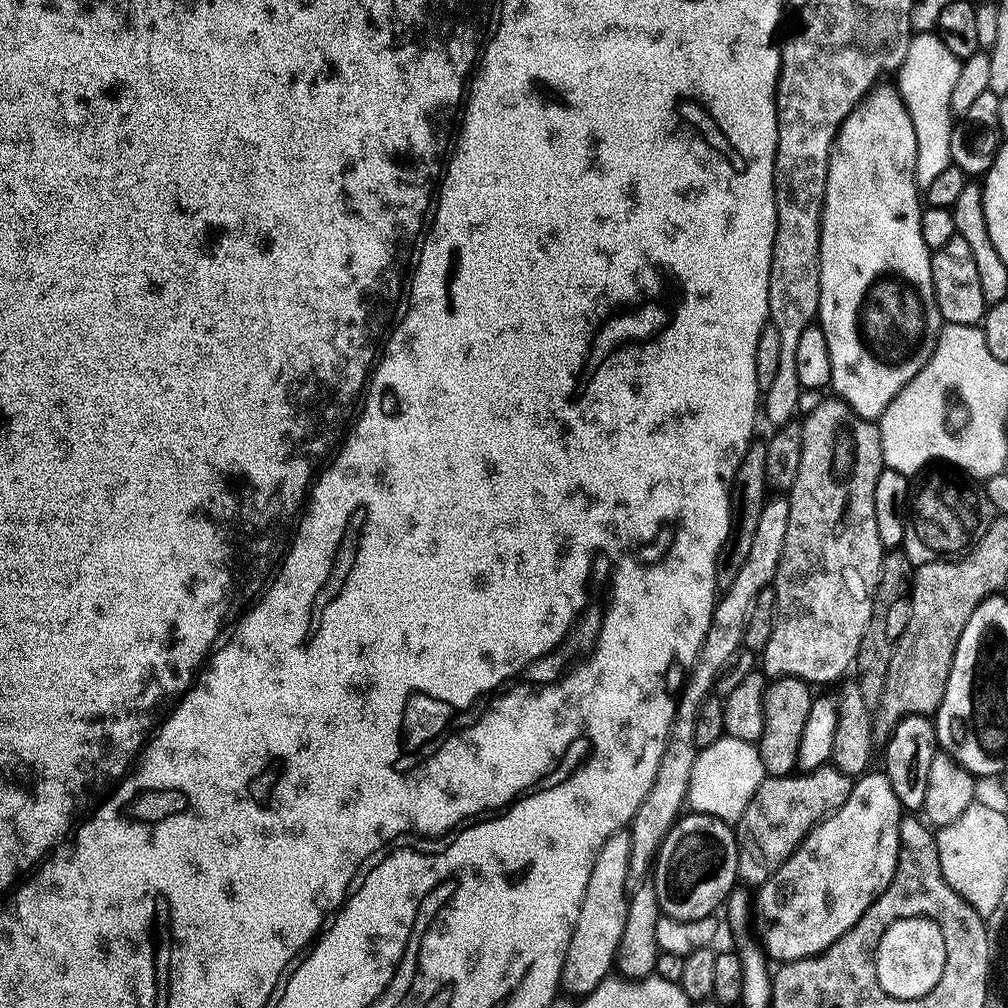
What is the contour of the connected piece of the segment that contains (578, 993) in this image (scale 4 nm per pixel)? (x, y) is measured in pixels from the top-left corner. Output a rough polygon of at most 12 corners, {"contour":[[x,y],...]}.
{"contour":[[631,831],[600,848],[560,987],[587,998],[617,967]]}

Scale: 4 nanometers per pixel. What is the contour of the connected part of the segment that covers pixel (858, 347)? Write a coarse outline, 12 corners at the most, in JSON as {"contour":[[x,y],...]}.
{"contour":[[899,87],[840,127],[818,317],[840,398],[946,325]]}

